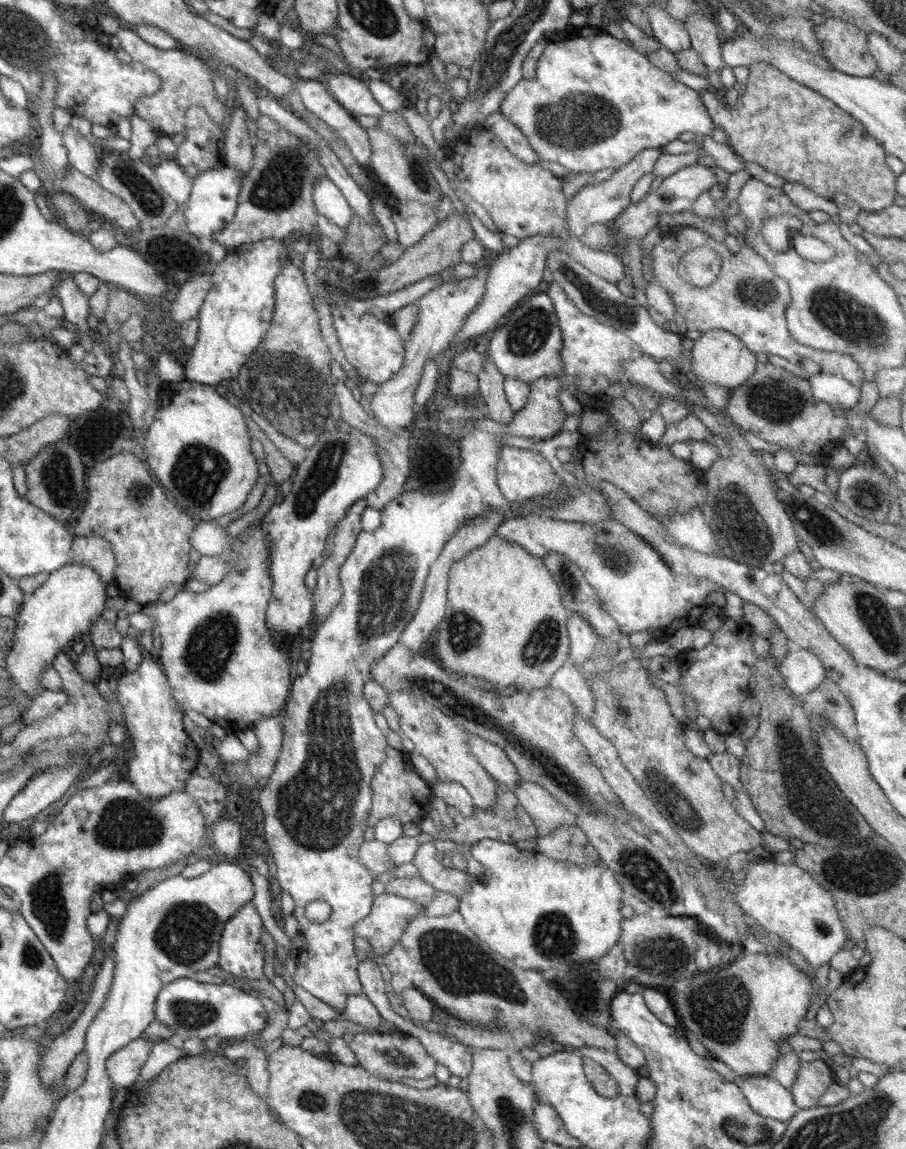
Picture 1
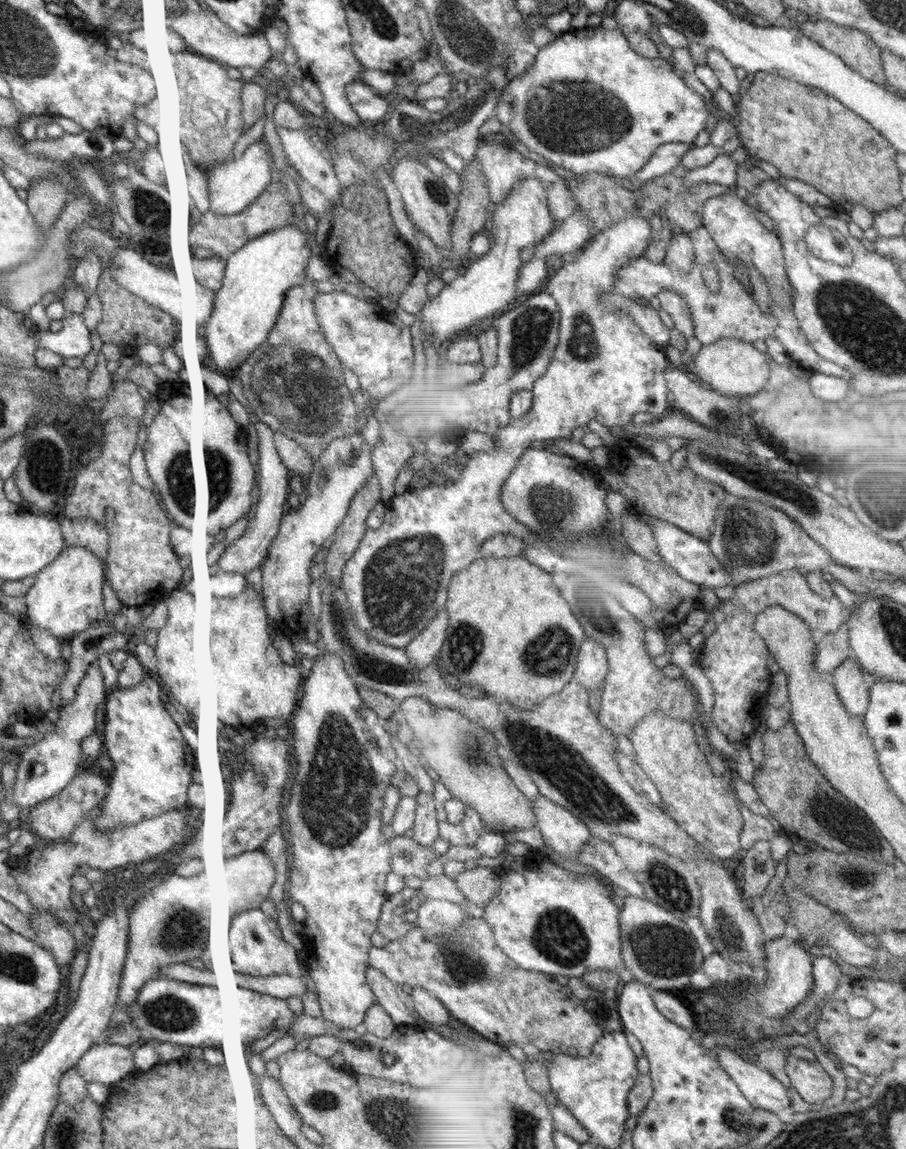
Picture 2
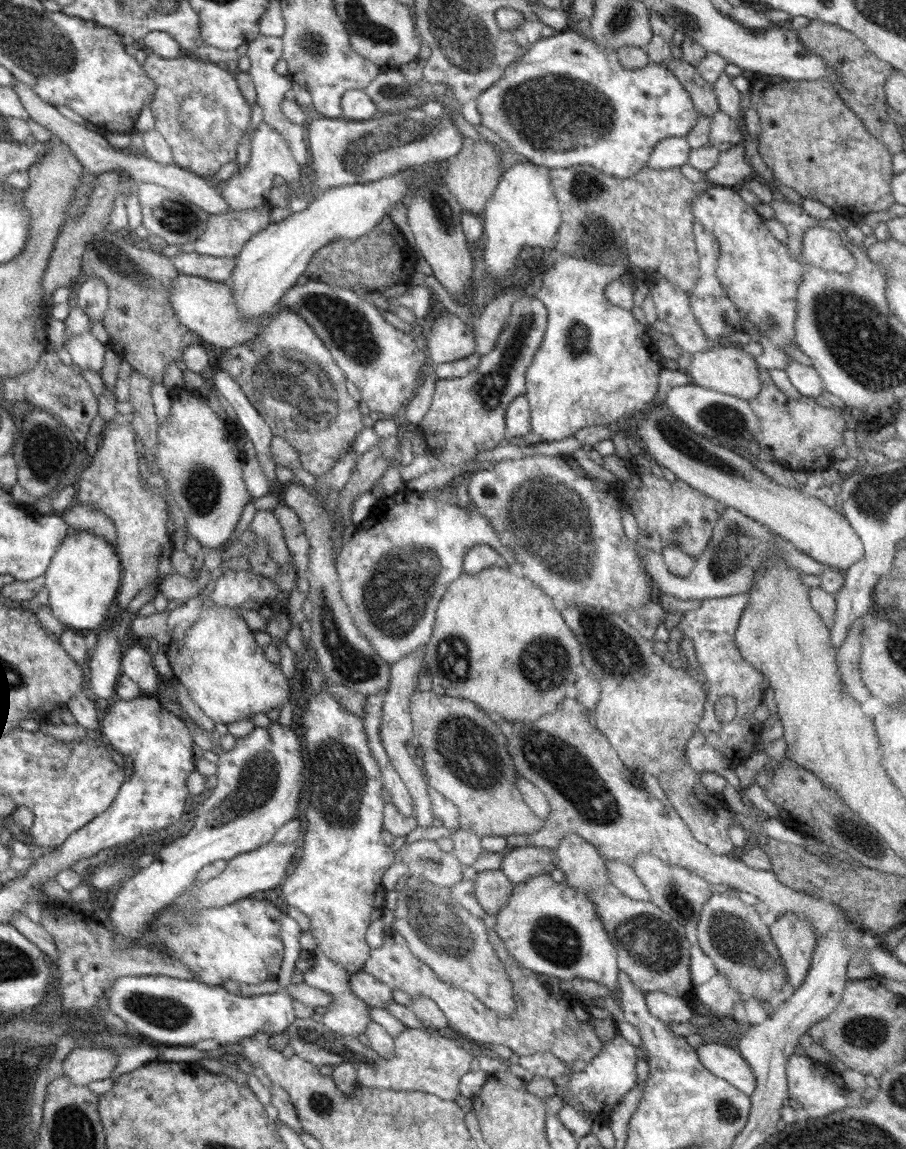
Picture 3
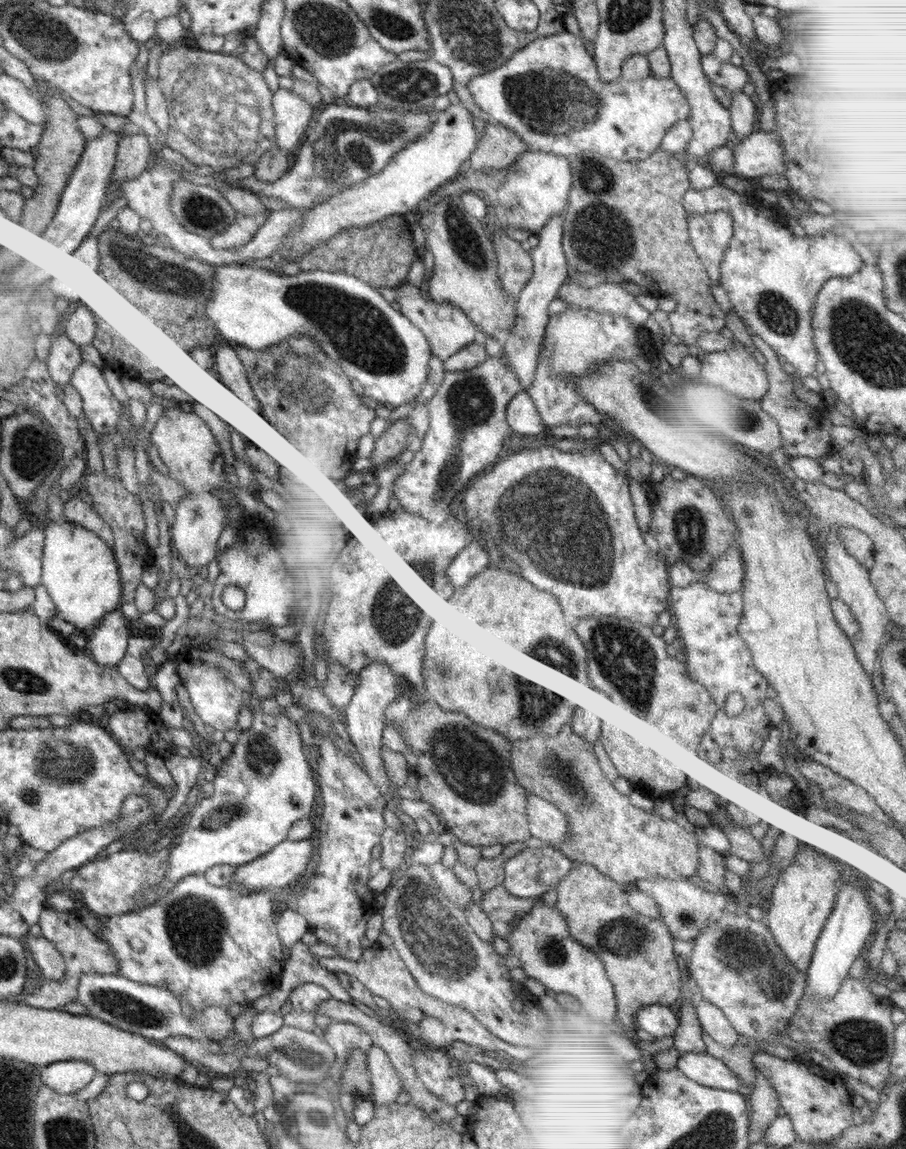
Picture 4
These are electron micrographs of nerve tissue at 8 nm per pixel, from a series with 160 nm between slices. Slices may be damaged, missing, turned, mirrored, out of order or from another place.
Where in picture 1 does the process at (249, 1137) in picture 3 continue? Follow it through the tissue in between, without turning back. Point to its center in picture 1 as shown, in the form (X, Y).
(201, 1133)

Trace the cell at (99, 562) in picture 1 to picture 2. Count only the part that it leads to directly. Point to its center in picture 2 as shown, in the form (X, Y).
(90, 534)

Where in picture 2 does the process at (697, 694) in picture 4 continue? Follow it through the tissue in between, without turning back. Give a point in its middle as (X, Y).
(634, 687)

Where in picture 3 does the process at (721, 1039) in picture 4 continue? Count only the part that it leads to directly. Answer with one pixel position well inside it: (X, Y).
(717, 994)

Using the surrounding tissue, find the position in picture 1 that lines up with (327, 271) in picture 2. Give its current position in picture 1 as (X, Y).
(323, 271)

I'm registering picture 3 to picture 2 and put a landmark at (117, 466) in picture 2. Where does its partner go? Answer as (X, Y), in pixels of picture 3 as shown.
(123, 465)

